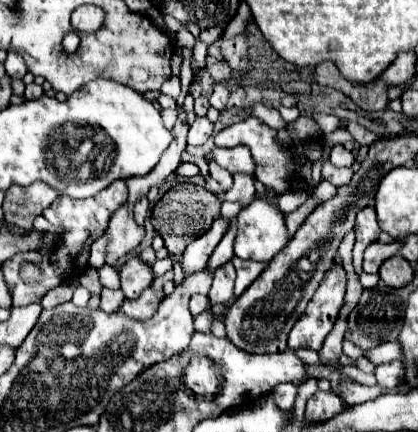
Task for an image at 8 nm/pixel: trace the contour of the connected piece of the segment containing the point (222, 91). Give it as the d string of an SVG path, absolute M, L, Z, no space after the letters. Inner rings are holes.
M217 83L217 85L213 87L213 95L209 97L211 107L215 107L217 111L223 111L225 105L227 105L227 99L229 99L229 91L227 91L227 87L221 85L221 83Z

